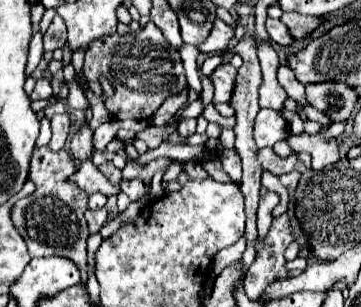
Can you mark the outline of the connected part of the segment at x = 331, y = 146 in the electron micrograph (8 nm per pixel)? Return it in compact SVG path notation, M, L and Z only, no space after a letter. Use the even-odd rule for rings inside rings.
M321 127L321 131L317 135L307 135L307 133L301 133L300 135L290 134L287 138L289 147L295 153L306 151L311 155L313 170L323 169L325 165L331 165L331 163L337 163L341 159L341 153L339 153L339 143L337 139L325 139L323 133L327 129Z

